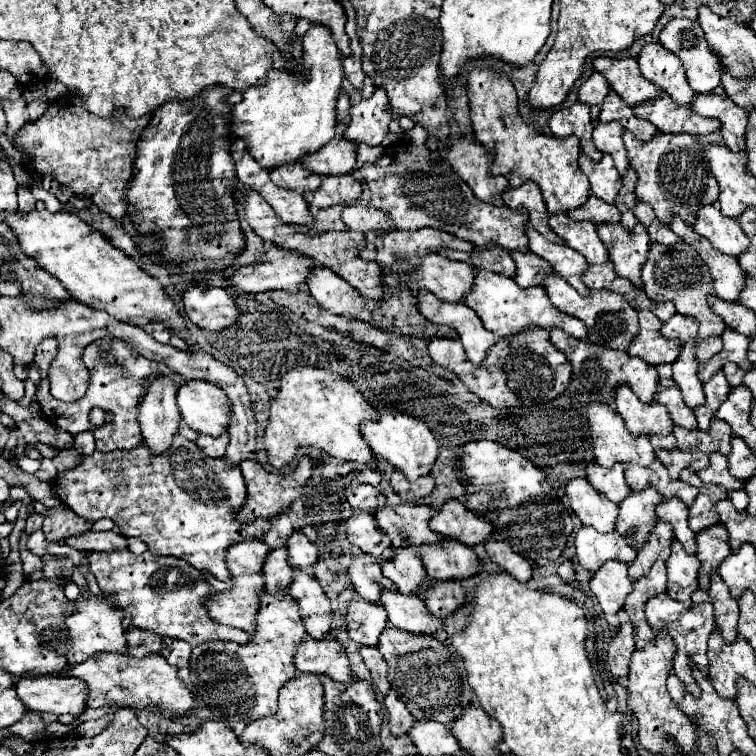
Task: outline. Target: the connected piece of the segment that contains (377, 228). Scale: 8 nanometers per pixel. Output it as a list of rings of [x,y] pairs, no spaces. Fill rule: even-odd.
[[[347,204],[343,206],[341,212],[341,220],[345,222],[347,228],[357,230],[357,232],[385,232],[385,230],[393,230],[395,224],[391,220],[391,216],[383,210],[377,210],[373,206],[365,206],[365,204]]]

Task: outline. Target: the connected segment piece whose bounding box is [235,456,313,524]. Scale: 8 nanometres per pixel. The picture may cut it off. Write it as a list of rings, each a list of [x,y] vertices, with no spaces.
[[[303,456],[293,472],[269,472],[259,462],[255,462],[255,460],[243,460],[239,464],[239,468],[241,468],[243,478],[245,478],[247,498],[245,498],[245,508],[241,508],[241,512],[237,512],[235,518],[239,522],[247,524],[247,522],[253,522],[259,516],[271,518],[271,516],[277,516],[279,512],[287,510],[289,504],[303,494],[303,486],[307,482],[307,478],[311,476],[311,466],[313,464],[311,464],[309,456]]]

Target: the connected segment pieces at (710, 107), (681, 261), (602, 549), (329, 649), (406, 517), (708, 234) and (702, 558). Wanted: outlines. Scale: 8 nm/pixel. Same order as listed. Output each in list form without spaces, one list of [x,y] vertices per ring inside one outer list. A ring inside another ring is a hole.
[[[695,92],[693,104],[689,106],[699,116],[713,116],[721,122],[721,136],[725,144],[737,152],[745,150],[745,126],[747,126],[747,112],[733,104],[727,94],[699,94]]]
[[[677,242],[673,246],[651,244],[649,260],[643,266],[643,290],[651,300],[671,300],[677,312],[693,316],[699,320],[699,336],[719,336],[725,330],[725,322],[711,312],[707,306],[707,296],[713,294],[713,280],[707,270],[707,264],[701,256],[685,242]]]
[[[581,526],[575,534],[575,548],[581,566],[589,572],[597,570],[605,560],[635,560],[635,550],[625,544],[625,536],[617,536],[617,530],[601,534],[595,528]]]
[[[305,636],[295,652],[295,668],[299,672],[327,674],[329,678],[343,684],[351,684],[355,678],[343,646],[333,638],[315,640],[311,636]]]
[[[393,504],[379,508],[375,520],[393,546],[425,544],[441,540],[441,536],[429,528],[429,518],[435,512],[437,510],[427,504]]]
[[[707,204],[697,210],[697,220],[693,228],[723,254],[737,256],[749,248],[749,238],[743,234],[739,220],[723,216],[721,210],[713,204]]]
[[[713,524],[695,536],[697,540],[697,558],[701,562],[701,572],[699,572],[699,588],[709,588],[709,574],[711,570],[717,570],[721,560],[729,556],[731,548],[727,544],[727,532],[725,526]]]

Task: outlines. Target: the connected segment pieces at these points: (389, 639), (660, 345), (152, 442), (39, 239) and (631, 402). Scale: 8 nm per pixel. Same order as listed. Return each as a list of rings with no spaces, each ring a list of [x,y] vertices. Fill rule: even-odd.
[[[385,628],[377,648],[389,664],[387,676],[393,690],[415,718],[433,718],[447,724],[461,714],[465,704],[477,702],[475,692],[467,684],[463,660],[451,644],[441,644],[433,636],[413,636],[411,632]]]
[[[639,312],[639,332],[633,344],[629,344],[627,354],[629,356],[639,356],[649,364],[663,364],[663,362],[673,362],[679,356],[681,342],[679,340],[669,340],[659,334],[661,320],[653,316],[653,312]]]
[[[149,388],[137,407],[137,422],[141,426],[149,450],[155,454],[167,450],[179,430],[179,408],[175,402],[175,392],[177,388]]]
[[[49,210],[3,212],[3,222],[9,224],[11,232],[17,236],[21,250],[35,258],[51,276],[55,276],[77,302],[105,310],[121,322],[135,326],[163,322],[167,328],[185,334],[185,322],[171,298],[163,292],[163,286],[77,214]]]
[[[621,384],[615,392],[615,408],[621,414],[627,430],[631,434],[671,434],[673,420],[669,418],[669,412],[663,404],[649,402],[643,404],[629,386]]]

